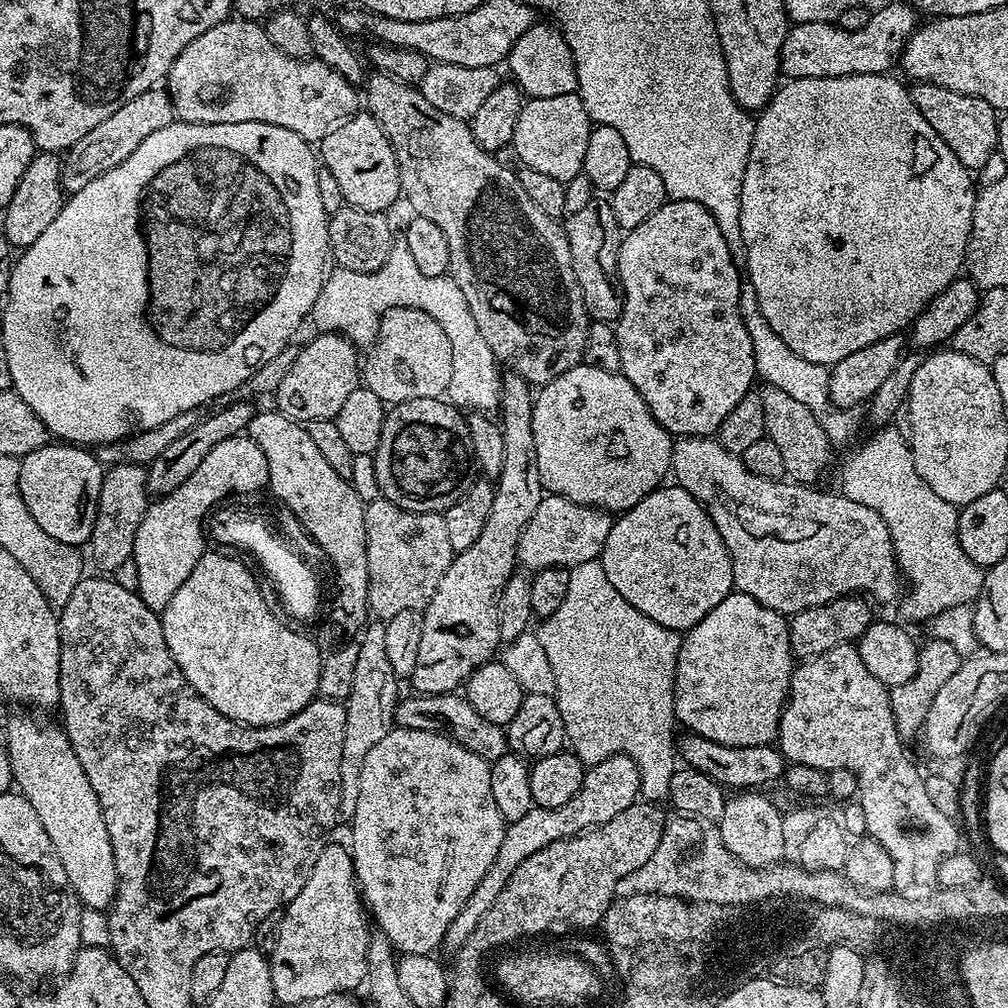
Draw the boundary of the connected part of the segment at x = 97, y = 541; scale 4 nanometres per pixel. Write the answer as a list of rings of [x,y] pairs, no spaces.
[[[113,464],[105,471],[90,541],[92,560],[101,568],[97,568],[101,573],[114,574],[132,558],[134,538],[138,535],[138,526],[142,526],[149,503],[148,469],[145,465]]]

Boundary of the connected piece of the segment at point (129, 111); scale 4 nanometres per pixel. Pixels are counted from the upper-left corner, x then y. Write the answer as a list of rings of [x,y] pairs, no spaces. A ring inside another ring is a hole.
[[[160,86],[138,94],[138,98],[130,98],[126,106],[118,106],[110,118],[98,122],[90,134],[78,138],[78,142],[74,142],[74,146],[63,153],[60,183],[64,185],[65,193],[82,190],[86,182],[94,182],[94,178],[106,174],[106,170],[114,170],[114,166],[126,162],[126,158],[130,158],[130,154],[134,154],[134,150],[138,150],[138,146],[142,146],[142,142],[146,142],[154,130],[162,130],[173,120],[172,101]]]

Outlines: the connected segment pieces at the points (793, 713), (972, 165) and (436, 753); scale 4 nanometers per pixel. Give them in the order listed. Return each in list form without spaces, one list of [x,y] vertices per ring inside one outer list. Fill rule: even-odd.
[[[851,643],[839,644],[834,650],[809,656],[793,667],[790,702],[785,704],[780,715],[778,737],[778,747],[785,761],[814,766],[827,773],[839,768],[854,773],[860,787],[858,803],[866,813],[866,833],[884,847],[886,854],[890,854],[896,880],[904,886],[931,885],[937,879],[940,864],[961,847],[962,832],[957,821],[946,818],[946,814],[941,814],[934,802],[930,802],[925,777],[920,776],[915,762],[908,757],[904,740],[896,729],[890,689],[870,674],[866,662],[860,657],[859,647]]]
[[[922,84],[911,85],[912,101],[918,110],[922,110],[922,118],[934,126],[934,134],[954,150],[954,158],[962,162],[969,170],[979,170],[998,151],[998,112],[982,98],[974,98],[970,94],[958,94],[954,90],[946,90],[942,86]]]
[[[393,727],[393,729],[392,729],[392,731],[391,731],[391,732],[388,732],[388,733],[387,733],[387,734],[386,734],[386,738],[382,738],[382,742],[378,742],[378,746],[374,746],[374,750],[370,750],[370,754],[366,754],[366,762],[365,762],[365,763],[364,763],[364,765],[363,765],[363,766],[362,766],[362,774],[361,774],[361,775],[360,775],[360,781],[359,781],[359,782],[358,782],[358,806],[357,806],[357,807],[356,807],[356,809],[355,809],[355,810],[354,810],[354,814],[353,814],[353,815],[352,815],[352,816],[351,816],[351,817],[350,817],[350,824],[352,824],[352,844],[351,844],[351,843],[350,843],[350,851],[351,851],[351,854],[352,854],[352,861],[353,861],[353,862],[354,862],[354,870],[355,870],[355,871],[356,871],[356,882],[357,882],[357,885],[358,885],[358,887],[359,887],[359,890],[360,890],[360,895],[361,895],[361,897],[362,897],[362,900],[363,900],[363,903],[364,903],[364,904],[365,904],[365,905],[366,905],[366,908],[367,908],[367,911],[368,911],[368,912],[369,912],[369,913],[370,913],[370,916],[371,916],[371,912],[370,912],[370,911],[372,911],[372,916],[373,916],[373,918],[374,918],[374,919],[376,919],[376,924],[377,924],[377,926],[378,926],[378,927],[380,927],[380,928],[377,928],[377,929],[379,929],[379,931],[380,931],[380,932],[381,932],[381,933],[382,933],[382,935],[384,935],[384,937],[385,937],[385,938],[387,938],[387,940],[389,940],[389,941],[390,941],[390,943],[391,943],[391,944],[392,944],[392,947],[393,947],[393,948],[395,948],[395,949],[397,949],[397,950],[399,950],[399,951],[400,951],[400,952],[401,952],[401,953],[404,953],[404,954],[422,954],[422,955],[423,955],[423,956],[426,956],[426,955],[429,955],[429,954],[432,954],[432,953],[435,953],[435,952],[436,952],[436,951],[437,951],[437,950],[436,950],[436,949],[435,949],[435,948],[436,948],[436,947],[437,947],[437,948],[438,948],[438,949],[439,949],[439,948],[440,948],[440,947],[441,947],[441,944],[442,944],[442,941],[443,941],[443,938],[444,938],[444,935],[445,935],[445,934],[446,934],[446,930],[447,930],[447,929],[448,929],[448,927],[449,927],[449,926],[450,926],[450,922],[454,922],[454,918],[458,918],[458,914],[459,914],[459,913],[460,913],[460,911],[461,911],[461,910],[462,910],[462,906],[466,906],[466,898],[470,898],[470,894],[474,894],[474,886],[478,886],[478,882],[482,882],[482,878],[486,878],[486,870],[490,870],[490,866],[494,866],[494,858],[498,858],[498,846],[502,846],[502,838],[503,838],[503,837],[504,837],[504,829],[505,829],[505,827],[506,827],[506,821],[505,821],[505,820],[504,820],[504,819],[503,819],[503,818],[502,818],[502,814],[498,814],[498,806],[497,806],[497,805],[496,805],[496,803],[494,803],[494,794],[493,794],[493,792],[492,792],[492,791],[491,791],[491,790],[490,790],[490,764],[489,764],[489,761],[487,761],[487,760],[483,760],[483,759],[482,759],[482,758],[478,758],[478,754],[474,754],[474,753],[473,753],[473,752],[471,752],[471,751],[470,751],[470,750],[466,750],[466,746],[462,746],[462,745],[461,745],[461,744],[460,744],[460,743],[458,743],[458,741],[457,741],[457,740],[453,740],[453,739],[452,739],[452,737],[451,737],[451,736],[446,736],[446,735],[444,735],[444,733],[442,733],[442,732],[427,732],[427,731],[426,731],[426,730],[410,730],[410,729],[409,729],[409,728],[397,728],[397,727]]]

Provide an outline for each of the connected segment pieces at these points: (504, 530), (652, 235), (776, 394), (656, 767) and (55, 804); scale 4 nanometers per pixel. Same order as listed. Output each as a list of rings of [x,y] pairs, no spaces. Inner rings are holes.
[[[515,374],[503,377],[498,418],[504,429],[506,462],[502,462],[502,474],[495,481],[494,507],[490,510],[490,518],[486,518],[486,527],[483,528],[479,538],[472,543],[470,550],[462,550],[453,555],[446,574],[442,574],[442,582],[438,582],[438,590],[434,590],[434,598],[430,598],[428,606],[423,610],[424,621],[422,643],[418,645],[418,666],[414,666],[410,677],[413,693],[421,696],[433,696],[443,692],[455,693],[459,689],[456,687],[459,684],[460,687],[467,685],[468,679],[483,664],[489,663],[501,647],[498,602],[506,582],[518,568],[516,558],[518,538],[522,538],[522,530],[526,530],[526,522],[534,518],[534,510],[538,510],[538,502],[546,495],[544,483],[538,474],[538,450],[534,450],[533,399],[534,388],[527,380]]]
[[[668,200],[661,208],[654,210],[646,222],[627,229],[623,233],[620,249],[618,250],[618,274],[620,285],[624,291],[624,305],[619,320],[614,327],[618,338],[618,358],[620,359],[620,375],[625,376],[642,394],[642,402],[654,414],[654,418],[673,437],[681,436],[707,436],[719,433],[722,422],[726,422],[726,414],[746,398],[746,394],[753,391],[752,380],[757,379],[756,363],[754,362],[754,348],[750,342],[750,334],[746,330],[746,322],[740,313],[740,285],[742,272],[736,269],[734,249],[726,242],[722,230],[718,230],[718,222],[714,222],[714,214],[706,210],[698,202],[689,200]]]
[[[764,384],[759,389],[759,394],[762,398],[762,410],[766,414],[764,431],[767,439],[778,446],[785,473],[795,483],[815,485],[816,479],[827,470],[828,463],[832,460],[833,437],[821,426],[820,416],[812,412],[810,406],[802,406],[802,402],[796,401],[791,394],[778,390],[778,386]]]
[[[599,560],[582,562],[571,569],[570,591],[562,606],[544,618],[540,626],[538,635],[554,670],[556,705],[562,714],[567,747],[585,766],[618,754],[634,757],[640,770],[640,796],[648,802],[667,801],[670,778],[674,778],[678,767],[674,686],[681,633],[658,626],[658,622],[634,610],[634,606],[614,590]]]
[[[16,716],[8,724],[6,751],[12,761],[12,778],[18,785],[19,795],[26,797],[30,806],[34,806],[34,814],[38,814],[38,822],[44,824],[46,834],[52,839],[54,850],[60,855],[62,870],[68,872],[81,905],[85,909],[107,909],[116,898],[114,846],[108,841],[106,818],[100,811],[98,794],[92,792],[90,778],[84,776],[82,762],[76,760],[68,737],[62,734],[59,727],[43,728],[34,720],[23,720],[22,717]]]

